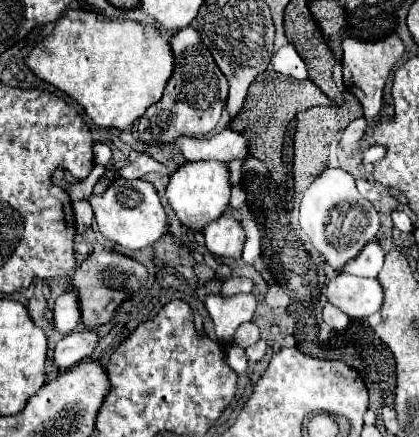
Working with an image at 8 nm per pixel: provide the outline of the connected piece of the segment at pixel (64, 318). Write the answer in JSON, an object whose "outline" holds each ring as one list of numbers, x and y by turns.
{"outline":[[69,290,61,294,55,302,55,328,63,334,75,330,81,322,81,304,79,294,75,290]]}

